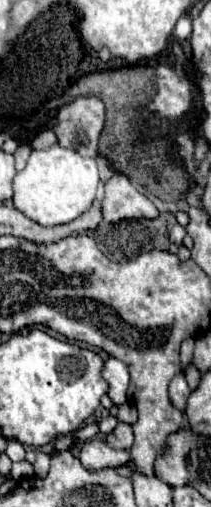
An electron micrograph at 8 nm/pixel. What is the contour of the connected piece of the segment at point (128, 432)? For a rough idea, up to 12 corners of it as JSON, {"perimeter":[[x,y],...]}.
{"perimeter":[[127,423],[107,435],[107,445],[129,451],[133,445],[133,427]]}

